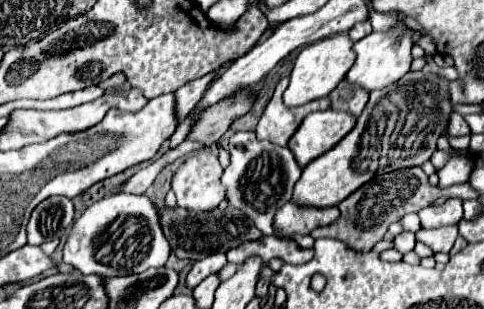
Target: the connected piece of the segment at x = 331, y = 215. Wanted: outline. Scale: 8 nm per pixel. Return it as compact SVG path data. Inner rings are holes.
M290 201L276 213L274 217L274 231L280 233L280 239L292 239L292 235L302 233L310 235L314 229L332 225L338 219L338 209L312 209L312 207L298 207L290 205Z

